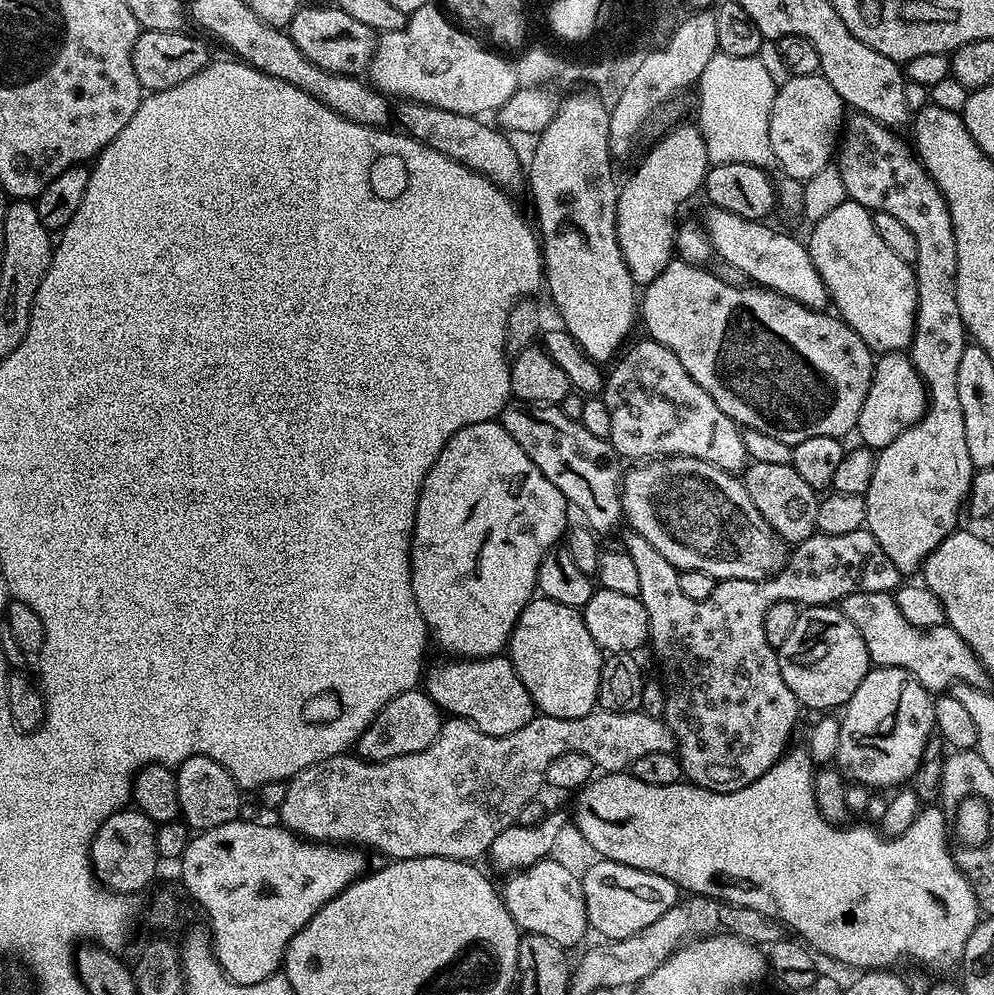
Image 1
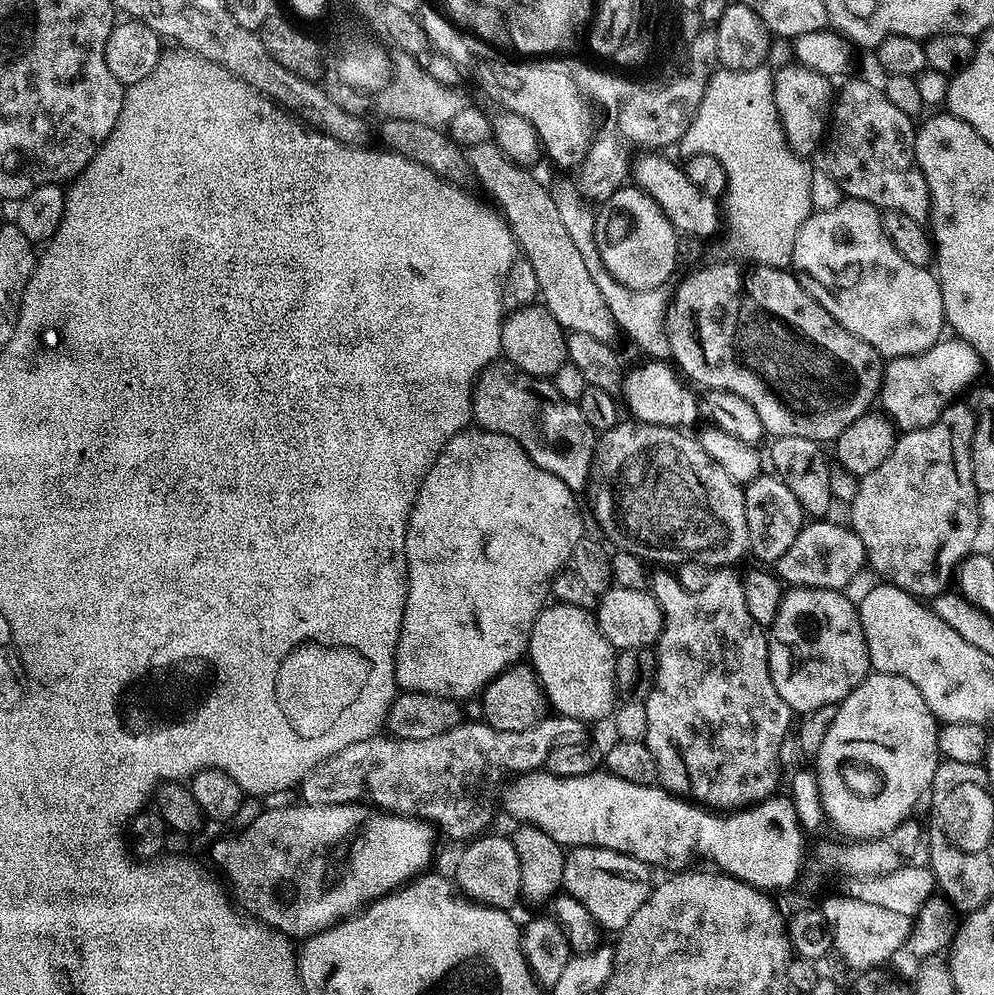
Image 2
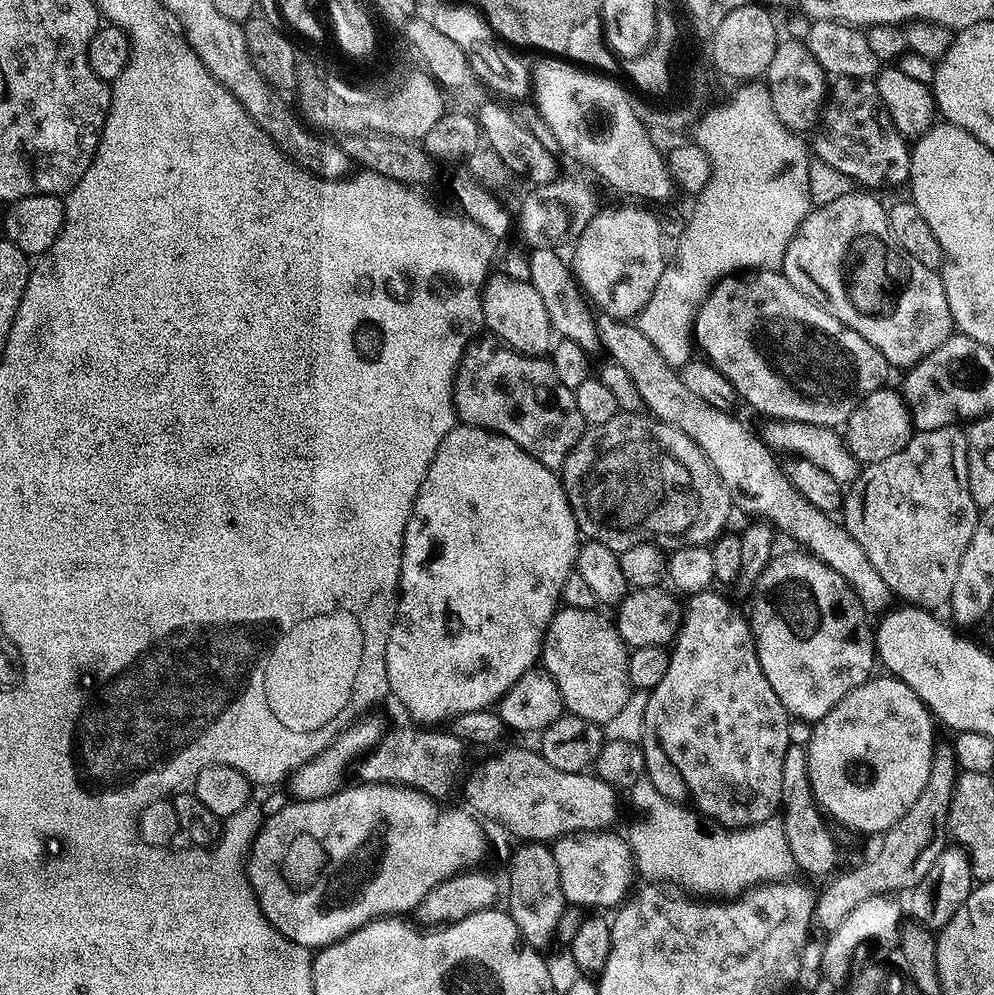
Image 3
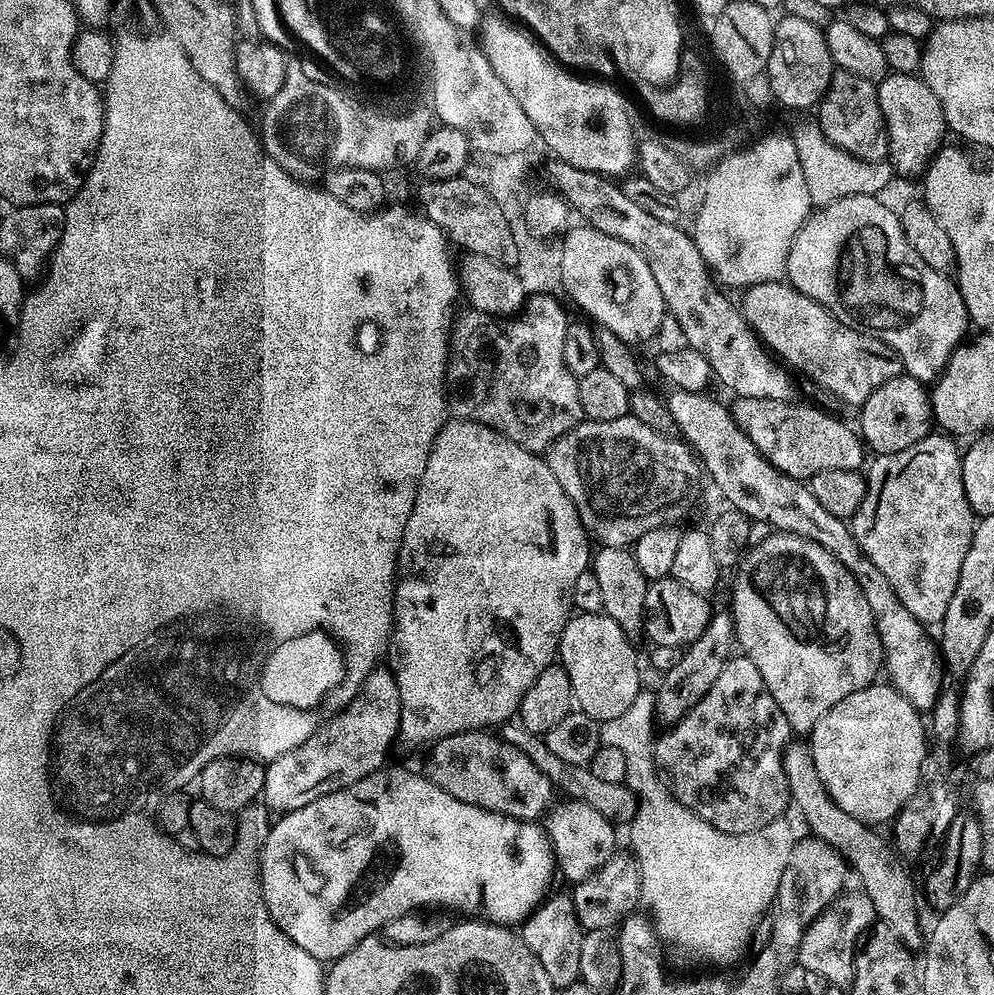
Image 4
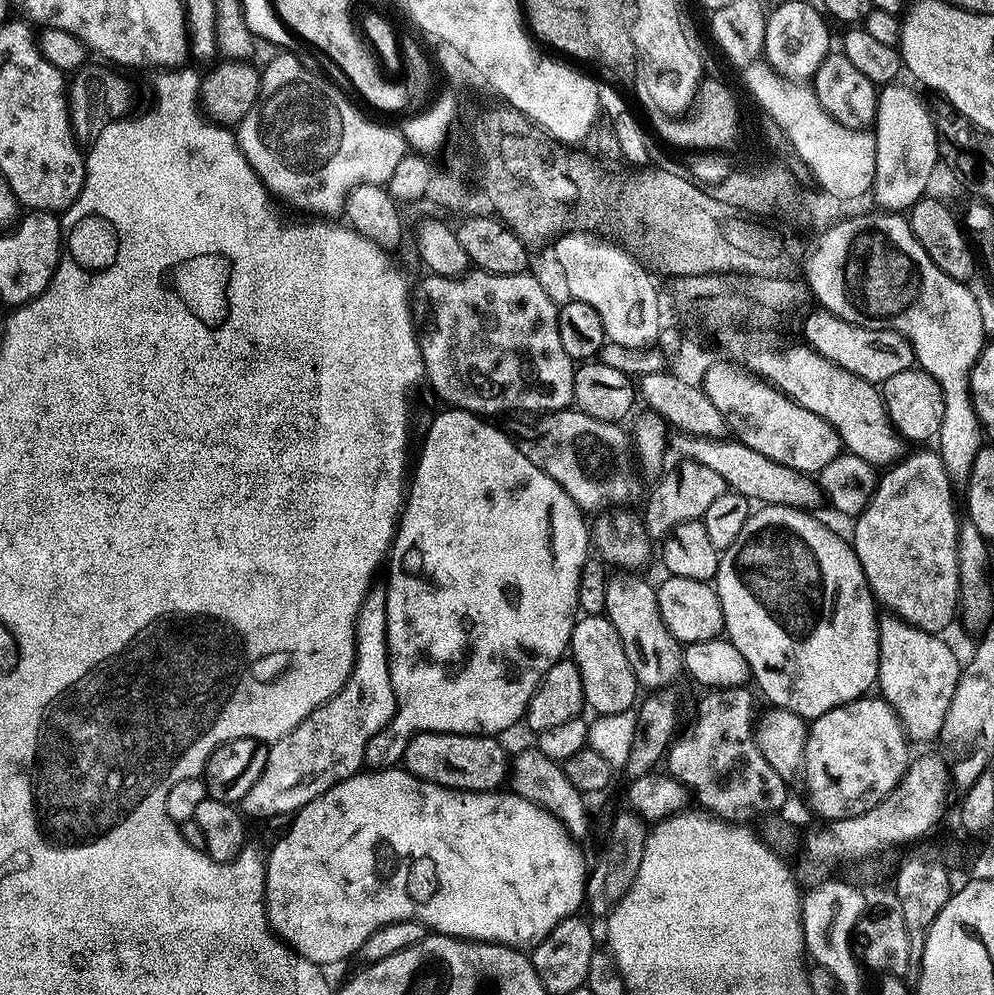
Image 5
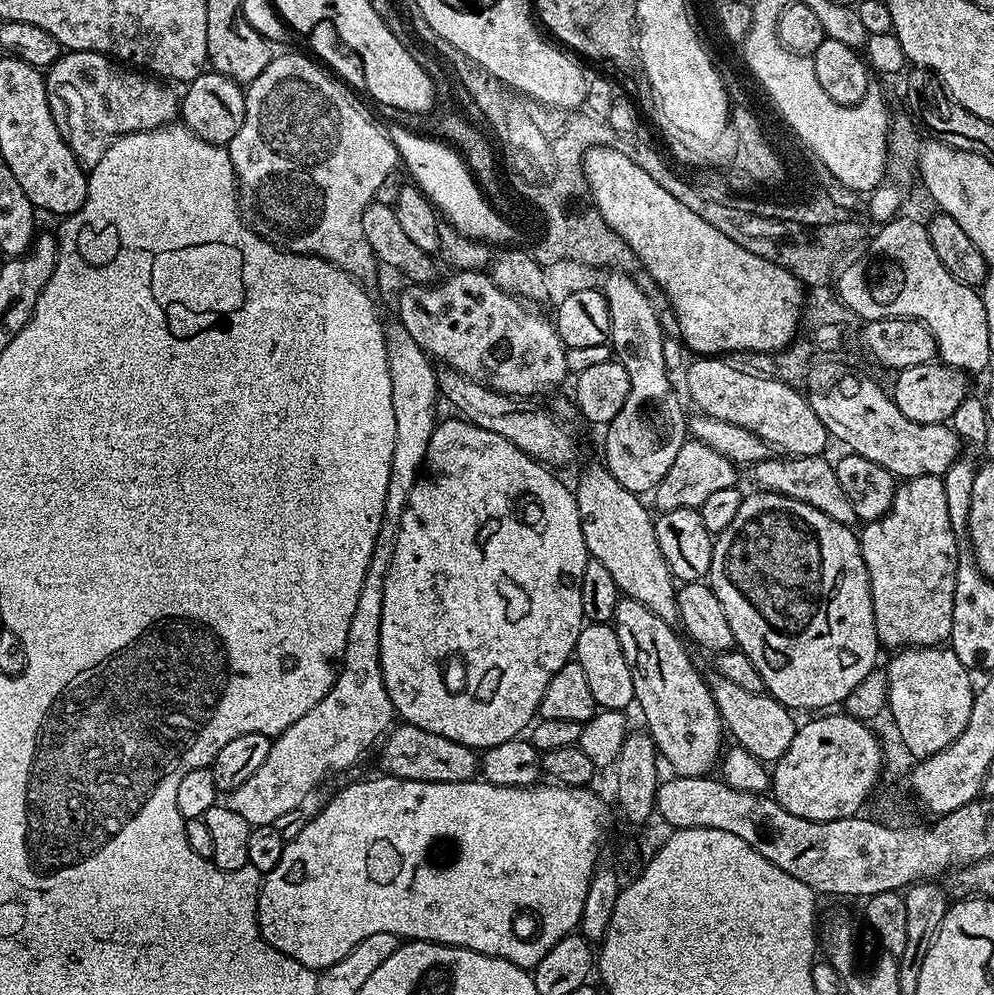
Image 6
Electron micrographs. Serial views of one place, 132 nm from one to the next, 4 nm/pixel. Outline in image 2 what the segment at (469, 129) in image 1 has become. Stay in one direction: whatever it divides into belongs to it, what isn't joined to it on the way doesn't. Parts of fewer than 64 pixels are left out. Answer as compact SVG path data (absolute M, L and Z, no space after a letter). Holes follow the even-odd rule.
M495 142L474 144L467 149L466 161L469 173L489 192L512 236L516 240L519 255L534 268L539 292L539 303L556 319L565 333L591 334L599 340L611 341L618 329L606 306L606 298L586 271L585 263L574 246L573 239L562 226L561 215L549 189L539 184L529 169L515 164Z

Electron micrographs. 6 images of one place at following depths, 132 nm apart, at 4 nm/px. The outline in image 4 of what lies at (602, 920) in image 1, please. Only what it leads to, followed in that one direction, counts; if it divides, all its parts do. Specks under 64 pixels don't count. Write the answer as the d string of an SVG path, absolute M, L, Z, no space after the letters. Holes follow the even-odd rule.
M571 798L564 800L565 804L559 806L547 817L546 831L548 839L552 841L554 864L566 879L571 882L583 882L596 875L617 851L616 832L612 821L607 820L594 806L586 806L586 802Z

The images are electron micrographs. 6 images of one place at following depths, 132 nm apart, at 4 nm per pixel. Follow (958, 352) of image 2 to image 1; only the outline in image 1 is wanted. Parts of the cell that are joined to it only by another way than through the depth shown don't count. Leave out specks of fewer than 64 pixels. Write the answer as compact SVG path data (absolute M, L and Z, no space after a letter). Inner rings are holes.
M904 350L885 352L875 361L870 390L866 390L866 402L862 402L855 431L860 432L864 439L861 441L867 447L879 450L922 419L927 409L928 391L924 389L918 370L912 365L911 355Z

